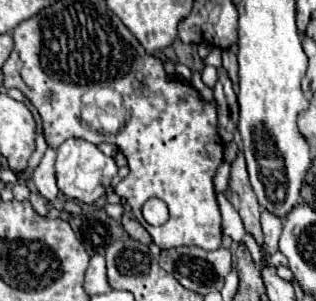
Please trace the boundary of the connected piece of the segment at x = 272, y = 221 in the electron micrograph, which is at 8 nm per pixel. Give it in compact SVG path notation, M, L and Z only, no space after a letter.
M261 208L261 226L263 226L263 236L265 236L265 252L271 256L279 250L279 236L283 230L283 220L275 216L273 212L267 212Z

